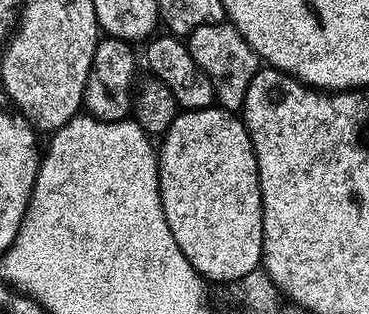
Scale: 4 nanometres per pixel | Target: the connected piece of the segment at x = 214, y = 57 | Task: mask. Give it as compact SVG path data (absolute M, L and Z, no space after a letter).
M224 23L197 27L193 32L186 34L185 44L197 67L201 67L205 75L209 75L209 83L213 83L218 108L242 110L245 91L249 91L249 83L253 83L253 75L261 68L261 62L246 39L235 30L235 26Z

